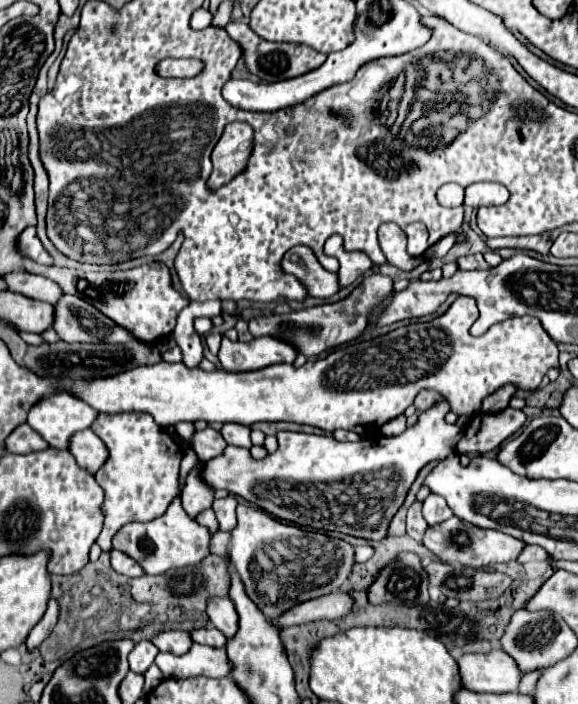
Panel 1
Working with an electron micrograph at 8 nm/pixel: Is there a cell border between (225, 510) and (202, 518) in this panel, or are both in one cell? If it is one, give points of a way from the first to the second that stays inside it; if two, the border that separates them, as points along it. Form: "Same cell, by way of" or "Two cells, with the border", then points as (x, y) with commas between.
Two cells, with the border (212, 509), (216, 514), (217, 520), (219, 521), (220, 530)

